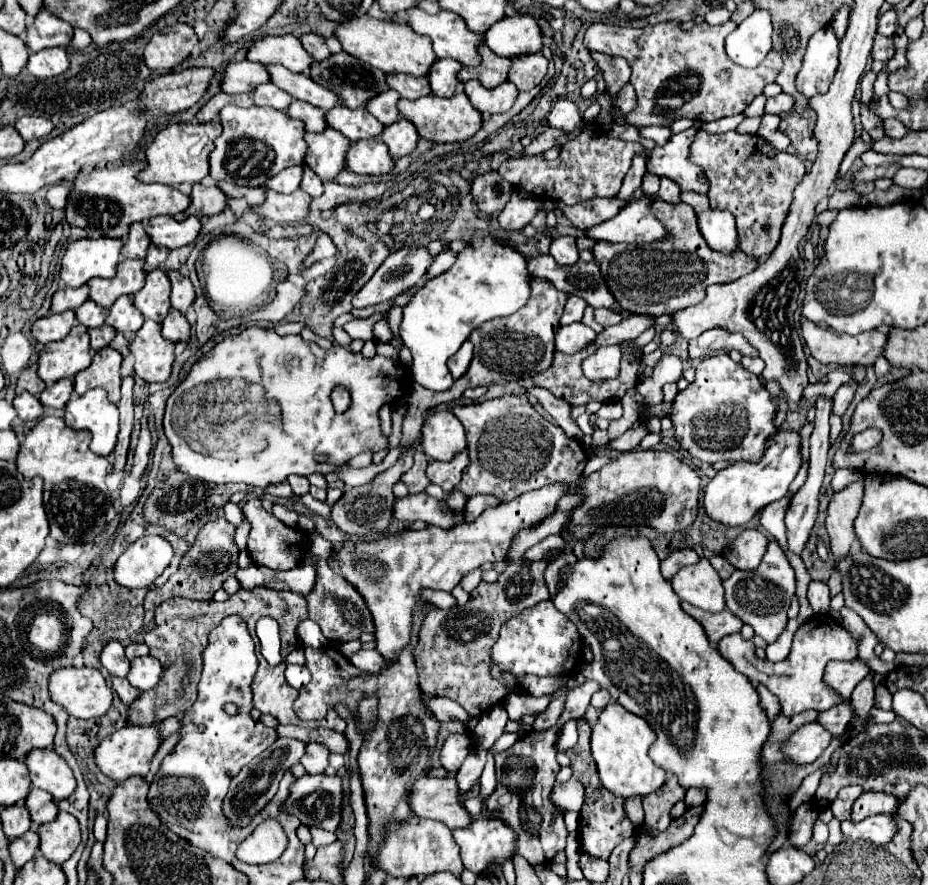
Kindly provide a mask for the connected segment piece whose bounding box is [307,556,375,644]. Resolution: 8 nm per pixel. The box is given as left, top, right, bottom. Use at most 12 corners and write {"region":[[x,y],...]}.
{"region":[[327,558],[317,578],[309,618],[341,644],[375,632],[359,592]]}

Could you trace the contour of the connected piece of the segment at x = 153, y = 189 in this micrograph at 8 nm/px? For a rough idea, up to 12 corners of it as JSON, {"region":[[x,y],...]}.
{"region":[[143,162],[79,172],[67,222],[125,238],[189,196],[139,182]]}

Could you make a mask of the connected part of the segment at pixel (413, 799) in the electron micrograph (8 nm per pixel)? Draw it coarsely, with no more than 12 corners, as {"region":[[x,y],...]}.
{"region":[[419,778],[407,794],[415,816],[451,830],[471,822],[455,778]]}

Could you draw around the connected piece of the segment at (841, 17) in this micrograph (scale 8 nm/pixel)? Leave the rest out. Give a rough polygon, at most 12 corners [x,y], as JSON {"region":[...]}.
{"region":[[841,6],[831,20],[837,38],[847,30],[849,6]]}

